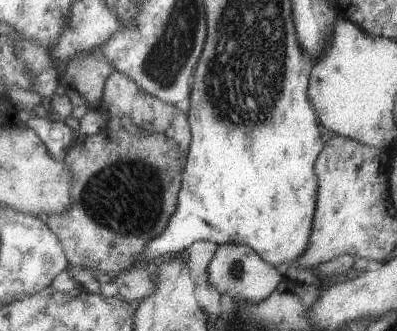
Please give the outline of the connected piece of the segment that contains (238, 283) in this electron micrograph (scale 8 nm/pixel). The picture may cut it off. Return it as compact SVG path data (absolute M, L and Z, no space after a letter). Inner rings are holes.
M220 244L208 262L206 273L207 282L219 291L220 296L226 292L247 302L259 302L267 298L281 283L281 275L275 267L258 257L249 245L244 244Z

